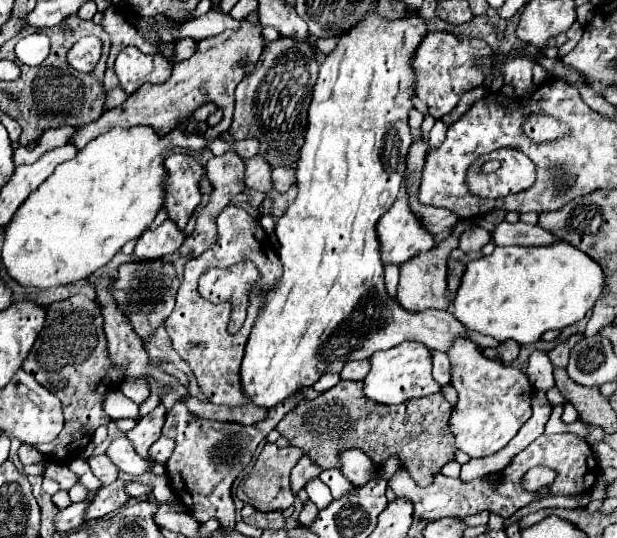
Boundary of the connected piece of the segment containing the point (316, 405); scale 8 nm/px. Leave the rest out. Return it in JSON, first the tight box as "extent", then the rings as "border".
{"extent":[277,381,455,487],"border":[[[341,381],[337,387],[315,399],[303,399],[281,419],[277,431],[289,441],[289,445],[301,447],[323,471],[339,469],[339,453],[357,447],[371,457],[375,471],[383,469],[387,457],[397,455],[399,465],[409,471],[419,487],[431,485],[443,465],[455,461],[455,437],[451,437],[445,427],[451,403],[441,393],[435,393],[401,405],[379,405],[369,401],[361,387],[359,381]]]}

